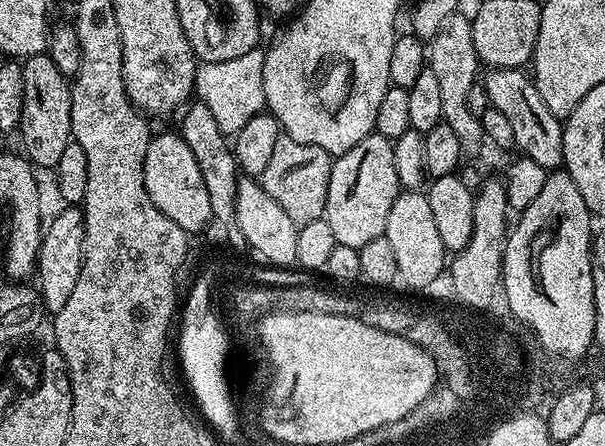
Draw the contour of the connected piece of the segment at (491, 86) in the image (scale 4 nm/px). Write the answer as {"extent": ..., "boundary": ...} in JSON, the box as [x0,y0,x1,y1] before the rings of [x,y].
{"extent":[482,69,564,171],"boundary":[[[522,69],[486,71],[482,79],[483,86],[489,92],[490,109],[504,113],[513,128],[515,146],[522,157],[537,160],[541,168],[547,171],[557,170],[563,166],[563,127],[564,123],[549,108],[545,108],[545,100],[541,100],[541,92],[537,92],[534,81],[523,75]]]}

